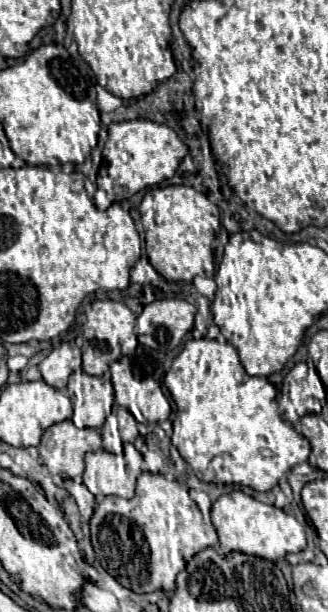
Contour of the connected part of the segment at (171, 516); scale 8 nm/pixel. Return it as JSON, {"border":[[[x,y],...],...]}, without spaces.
{"border":[[[143,472],[137,480],[137,492],[133,500],[107,496],[97,504],[91,518],[91,542],[95,556],[105,566],[105,570],[125,588],[141,594],[155,590],[173,592],[175,576],[177,572],[185,570],[185,560],[201,552],[195,545],[202,544],[202,549],[215,547],[218,535],[213,524],[203,522],[201,510],[189,498],[187,488],[183,488],[177,480],[167,480],[163,474]]]}

